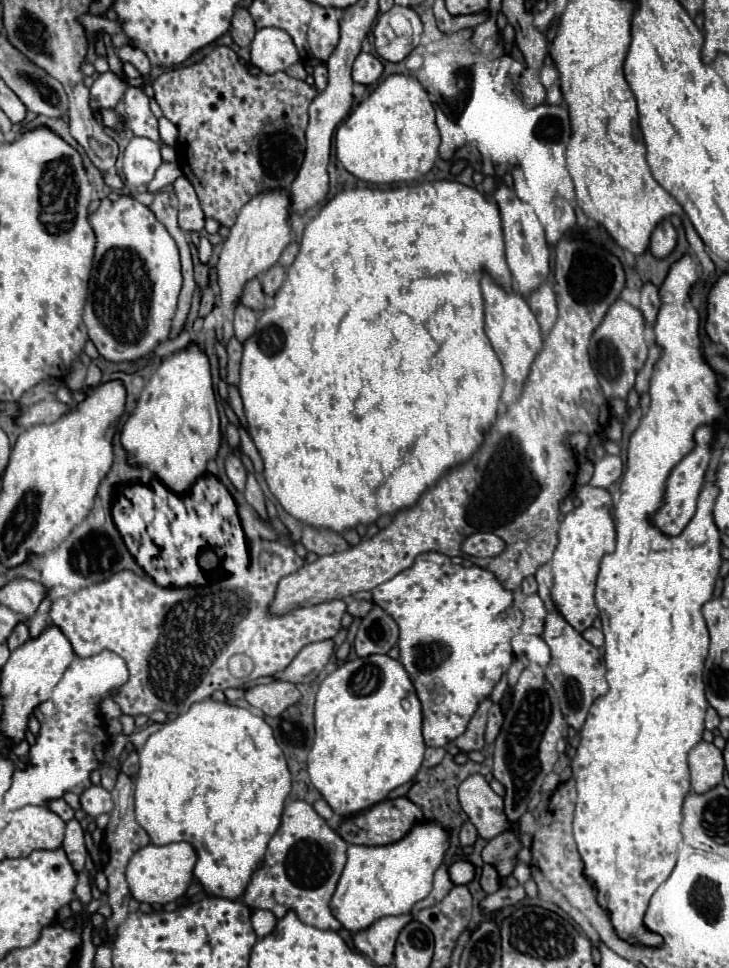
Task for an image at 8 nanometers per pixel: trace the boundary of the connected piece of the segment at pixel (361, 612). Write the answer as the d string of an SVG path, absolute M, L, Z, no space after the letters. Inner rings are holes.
M349 600L347 602L347 612L353 616L353 618L357 618L357 616L365 616L365 614L369 614L369 610L371 610L371 606L373 606L373 602L363 602L363 600Z

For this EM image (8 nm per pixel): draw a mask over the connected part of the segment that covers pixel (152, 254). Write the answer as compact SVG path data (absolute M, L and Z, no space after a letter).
M121 196L117 202L111 202L109 198L101 200L99 210L89 216L89 222L97 236L87 304L83 312L83 322L89 330L89 338L93 340L99 354L111 362L143 358L153 348L157 348L159 342L167 340L171 320L177 310L177 296L183 284L177 244L165 230L165 226L153 216L153 212L147 206L139 204L135 198Z

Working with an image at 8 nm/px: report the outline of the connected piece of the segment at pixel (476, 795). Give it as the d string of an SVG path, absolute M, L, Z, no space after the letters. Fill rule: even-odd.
M471 774L461 782L459 802L481 838L491 840L509 828L503 814L503 798L491 790L481 774Z

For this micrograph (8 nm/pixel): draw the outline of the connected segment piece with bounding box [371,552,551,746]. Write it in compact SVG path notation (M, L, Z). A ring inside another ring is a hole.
M425 552L425 554L419 554L415 564L407 570L403 570L401 574L397 574L395 578L379 584L377 588L371 590L373 594L373 602L387 610L387 614L391 614L395 618L395 622L399 624L399 662L405 666L409 678L413 680L415 688L417 688L417 696L423 704L423 736L425 736L425 744L427 746L447 746L447 742L453 742L457 736L461 736L473 716L473 712L477 710L479 702L489 696L491 688L501 680L501 676L507 672L507 668L510 668L515 659L526 659L527 666L530 663L538 664L539 666L547 666L549 660L551 660L551 654L549 654L549 646L545 644L545 640L541 636L523 636L521 634L521 624L523 622L523 613L519 607L513 606L513 594L509 590L505 590L501 586L501 582L493 576L493 572L485 570L485 568L479 568L479 566L457 566L451 562L449 556L445 554L439 554L439 552Z

